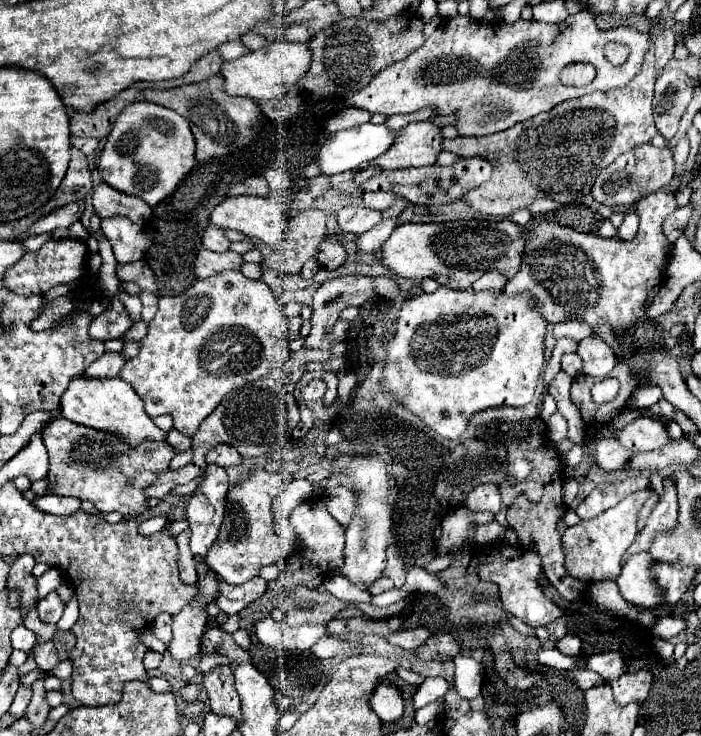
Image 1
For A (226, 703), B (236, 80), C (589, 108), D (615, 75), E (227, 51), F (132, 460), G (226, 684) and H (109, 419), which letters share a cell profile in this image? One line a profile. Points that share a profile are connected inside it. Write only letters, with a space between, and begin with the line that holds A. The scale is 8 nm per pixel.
A G
B
C
D
E
F
H

